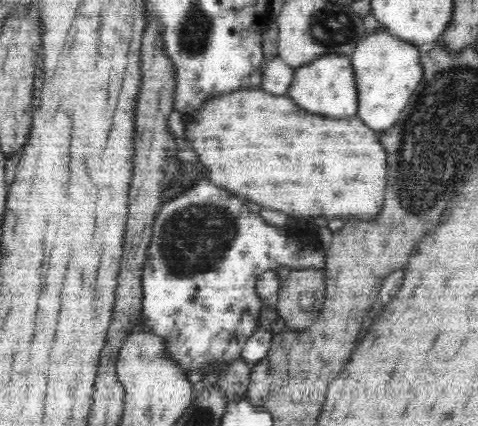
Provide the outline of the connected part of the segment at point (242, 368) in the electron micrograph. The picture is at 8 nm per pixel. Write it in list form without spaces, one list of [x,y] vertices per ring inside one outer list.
[[[239,357],[222,368],[213,378],[216,386],[224,387],[228,402],[246,397],[247,386],[251,376],[251,368]]]

